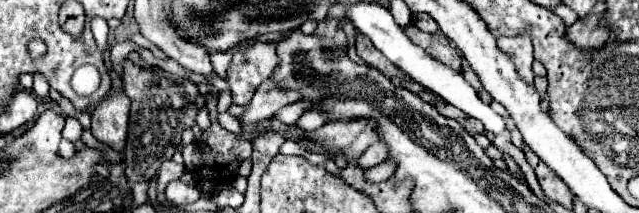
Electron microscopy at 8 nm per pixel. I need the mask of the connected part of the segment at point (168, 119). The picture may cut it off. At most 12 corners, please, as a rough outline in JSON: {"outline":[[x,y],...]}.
{"outline":[[123,65],[129,181],[151,181],[195,123],[197,85]]}

